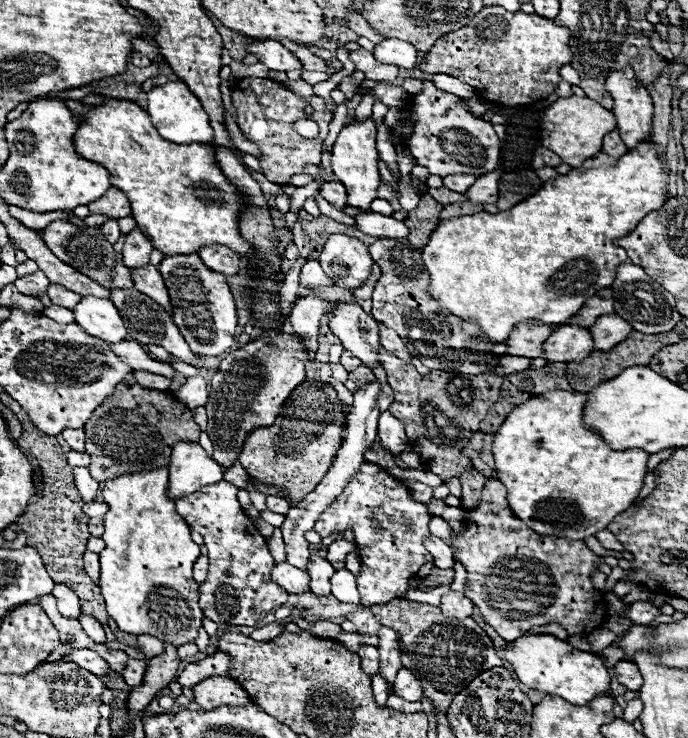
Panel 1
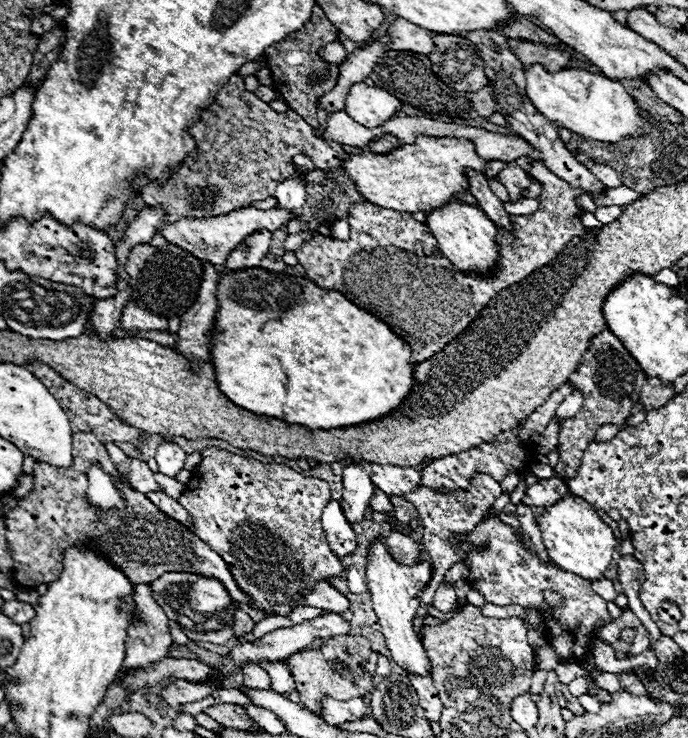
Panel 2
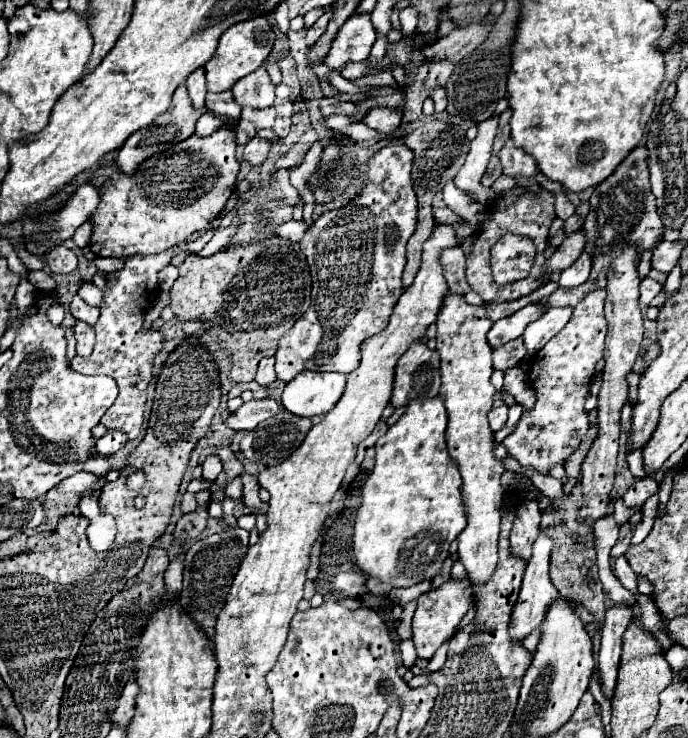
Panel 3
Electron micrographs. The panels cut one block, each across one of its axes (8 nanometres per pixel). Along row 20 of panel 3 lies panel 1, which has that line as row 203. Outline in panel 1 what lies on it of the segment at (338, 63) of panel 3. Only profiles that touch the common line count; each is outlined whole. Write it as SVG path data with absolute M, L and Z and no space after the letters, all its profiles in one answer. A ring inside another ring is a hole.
M372 118L364 122L352 122L342 128L342 132L336 138L336 144L332 148L332 172L336 178L344 184L348 202L346 206L360 208L362 212L370 210L372 200L376 200L376 190L380 186L380 174L378 174L378 164L376 164L376 126Z

